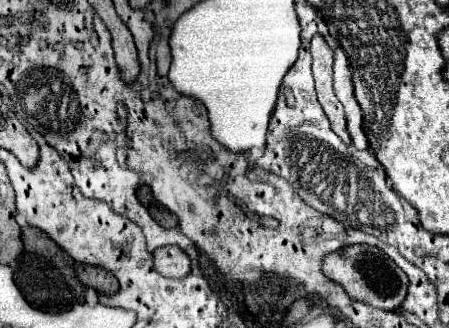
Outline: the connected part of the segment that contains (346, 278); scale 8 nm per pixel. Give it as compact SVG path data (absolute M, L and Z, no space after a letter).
M353 244L353 246L345 246L337 252L331 252L323 258L321 262L321 270L323 274L337 282L339 286L343 286L343 290L359 302L365 302L373 308L381 308L381 310L397 310L407 294L407 276L403 274L403 270L389 258L385 256L377 246L369 246L369 244Z

